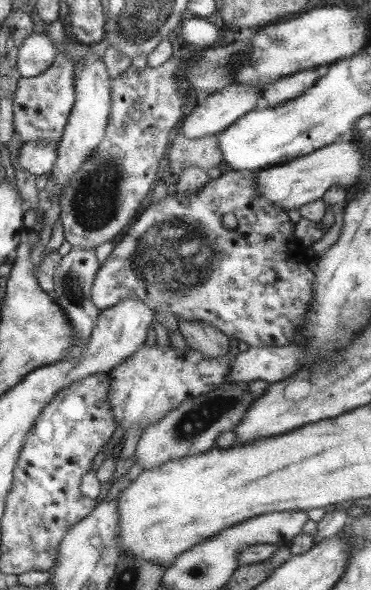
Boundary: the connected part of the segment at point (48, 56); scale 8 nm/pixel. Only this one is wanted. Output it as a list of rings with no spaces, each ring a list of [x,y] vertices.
[[[36,28],[22,40],[22,46],[17,52],[16,70],[21,78],[34,77],[53,63],[57,50],[44,31]]]

